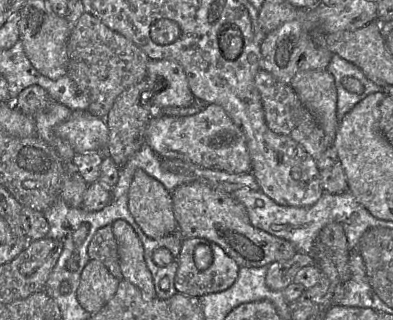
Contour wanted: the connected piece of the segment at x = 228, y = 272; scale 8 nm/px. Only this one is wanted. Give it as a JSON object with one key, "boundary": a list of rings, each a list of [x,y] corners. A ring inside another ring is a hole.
{"boundary":[[[201,238],[183,239],[174,284],[178,293],[199,298],[230,288],[239,270],[235,260],[217,244]],[[199,245],[209,246],[213,253],[211,266],[203,271],[198,270],[194,263],[194,250]]]}

